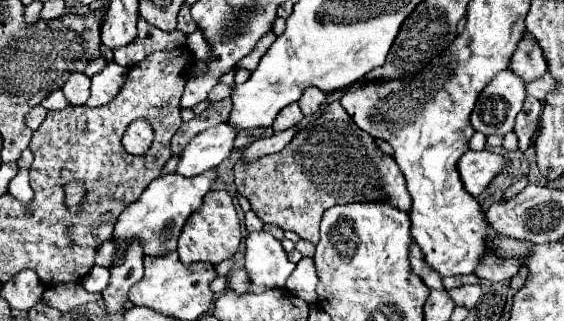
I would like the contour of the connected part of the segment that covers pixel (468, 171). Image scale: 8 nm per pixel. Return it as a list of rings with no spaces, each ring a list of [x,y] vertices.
[[[468,151],[460,159],[460,177],[464,181],[464,187],[468,193],[478,197],[494,177],[498,177],[506,167],[510,165],[510,159],[504,155],[492,153],[492,151]]]

